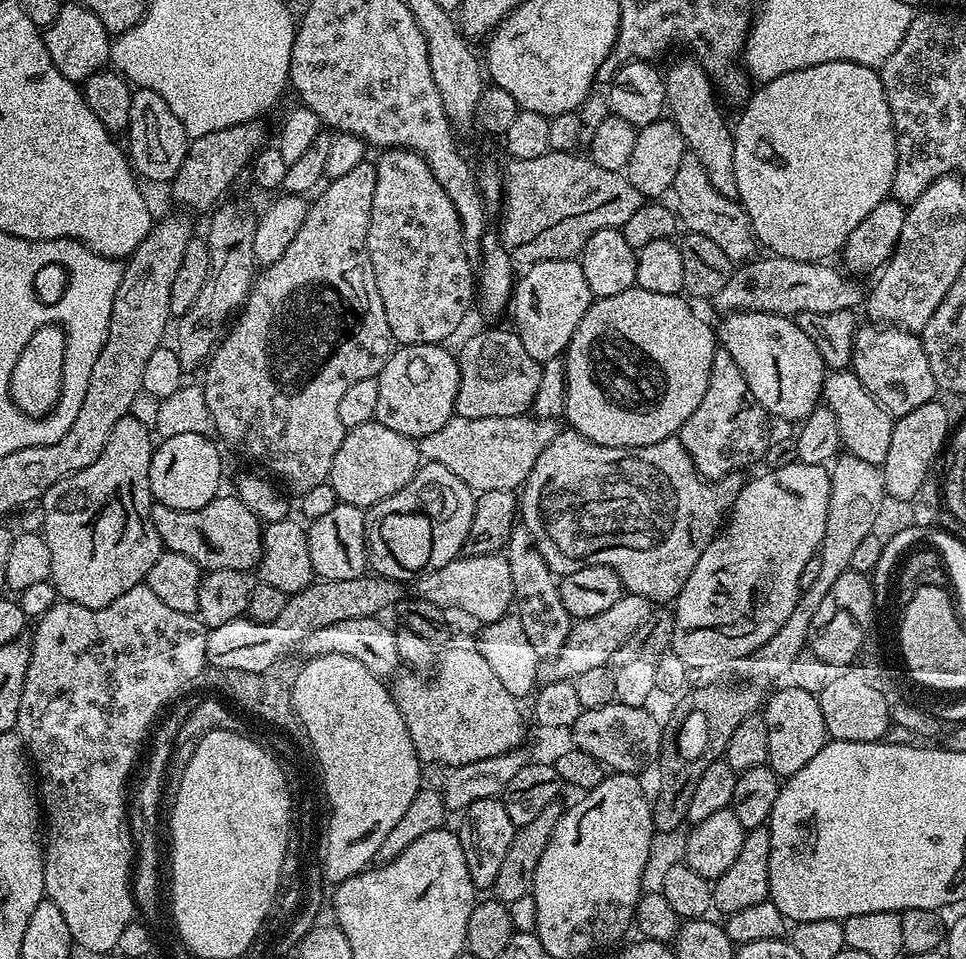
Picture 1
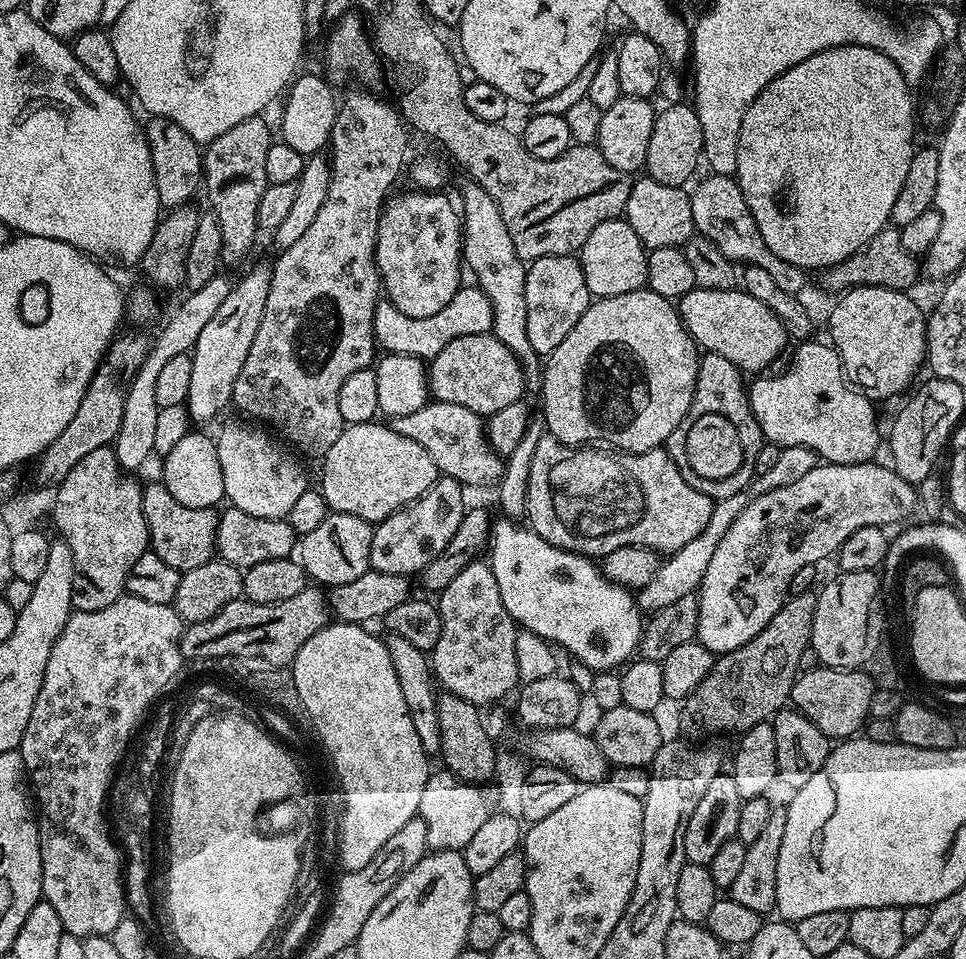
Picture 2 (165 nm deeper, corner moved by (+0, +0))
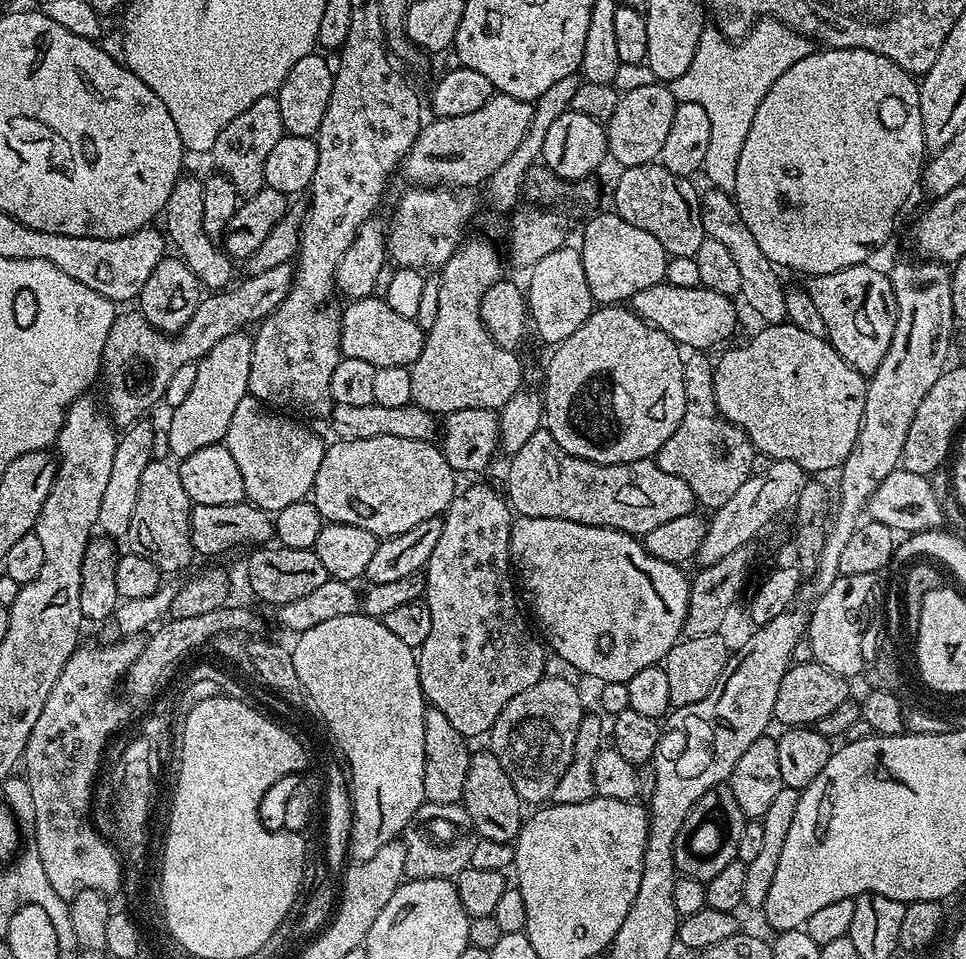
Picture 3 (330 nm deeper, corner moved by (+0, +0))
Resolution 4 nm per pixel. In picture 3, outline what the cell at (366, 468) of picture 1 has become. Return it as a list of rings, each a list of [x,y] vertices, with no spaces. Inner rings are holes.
[[[362,438],[361,440],[336,440],[329,443],[324,449],[322,466],[318,466],[318,474],[314,474],[314,486],[310,493],[310,499],[313,506],[318,510],[320,517],[330,524],[345,524],[346,526],[362,526],[362,530],[370,530],[378,538],[387,538],[406,534],[406,530],[414,530],[418,522],[426,522],[435,516],[443,517],[444,511],[450,506],[452,499],[456,497],[458,491],[457,473],[452,471],[450,462],[440,452],[435,443],[427,440],[411,440],[410,438]]]

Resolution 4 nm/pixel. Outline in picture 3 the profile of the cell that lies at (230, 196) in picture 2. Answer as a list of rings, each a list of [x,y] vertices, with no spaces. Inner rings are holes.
[[[275,95],[258,98],[258,102],[254,102],[247,110],[242,110],[242,114],[238,114],[238,118],[234,118],[234,122],[229,122],[222,130],[222,134],[214,138],[210,159],[220,167],[217,168],[219,175],[230,178],[237,193],[247,198],[258,194],[258,190],[266,187],[264,182],[266,158],[285,134],[282,114],[278,110]]]

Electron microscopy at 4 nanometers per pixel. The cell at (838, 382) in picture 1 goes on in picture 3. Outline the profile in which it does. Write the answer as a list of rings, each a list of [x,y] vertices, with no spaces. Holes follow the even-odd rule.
[[[790,323],[769,324],[761,327],[761,332],[753,340],[748,340],[745,344],[740,344],[737,348],[732,348],[721,360],[717,359],[714,364],[714,402],[718,410],[730,421],[736,424],[750,438],[750,442],[756,447],[757,453],[762,456],[769,456],[771,460],[789,460],[798,462],[805,473],[820,474],[816,472],[828,472],[839,469],[846,462],[850,450],[854,450],[854,442],[858,438],[858,430],[862,426],[862,414],[866,410],[866,394],[868,393],[868,380],[854,366],[850,366],[834,350],[834,346],[829,344],[823,336],[806,334],[806,330],[798,330],[798,326]]]

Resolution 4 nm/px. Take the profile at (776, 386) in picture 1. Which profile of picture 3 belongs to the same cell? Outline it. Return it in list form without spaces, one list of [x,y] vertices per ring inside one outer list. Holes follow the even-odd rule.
[[[667,282],[650,286],[650,290],[638,290],[630,301],[632,311],[688,350],[712,350],[735,330],[736,308],[732,304],[735,304],[733,297],[723,296],[709,288],[687,288]]]

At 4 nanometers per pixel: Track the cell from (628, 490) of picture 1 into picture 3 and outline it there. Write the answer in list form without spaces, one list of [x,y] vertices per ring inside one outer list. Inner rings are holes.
[[[544,426],[530,434],[522,450],[511,453],[509,460],[506,499],[519,515],[530,518],[562,518],[643,538],[654,526],[674,522],[697,507],[690,486],[666,474],[655,459],[595,464],[562,450]]]

